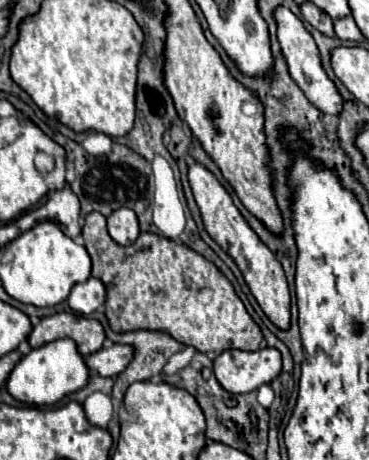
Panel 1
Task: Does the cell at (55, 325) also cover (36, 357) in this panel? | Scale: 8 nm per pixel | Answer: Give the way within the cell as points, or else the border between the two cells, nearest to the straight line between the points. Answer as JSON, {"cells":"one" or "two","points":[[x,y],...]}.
{"cells":"two","points":[[27,348],[38,348],[43,344],[47,344],[47,342],[53,342],[53,340],[71,338],[77,345],[79,354],[82,354],[83,357]]}

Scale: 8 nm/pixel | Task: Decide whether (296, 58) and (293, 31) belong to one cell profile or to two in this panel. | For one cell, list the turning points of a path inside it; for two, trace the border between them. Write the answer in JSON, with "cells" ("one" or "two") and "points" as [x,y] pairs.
{"cells":"one","points":[[299,45]]}

